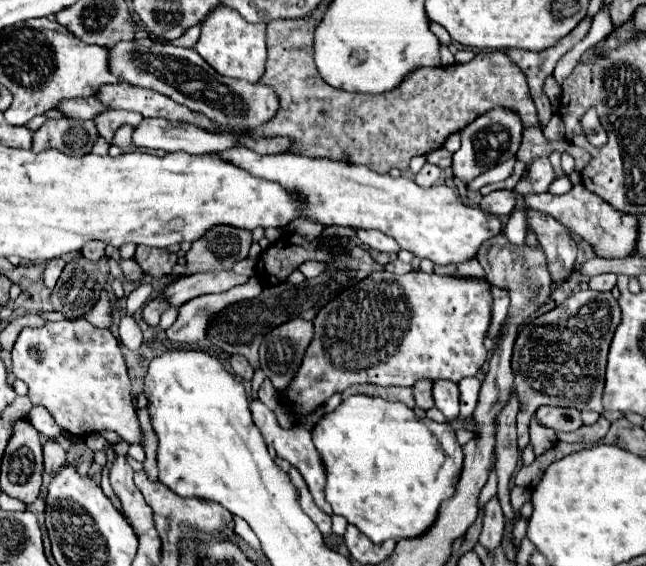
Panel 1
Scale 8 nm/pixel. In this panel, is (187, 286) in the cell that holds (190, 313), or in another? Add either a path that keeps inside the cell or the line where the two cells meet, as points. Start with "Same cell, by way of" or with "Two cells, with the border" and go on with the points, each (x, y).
Two cells, with the border (177, 308), (202, 295), (223, 293), (232, 289), (232, 287), (244, 285), (244, 283), (249, 281), (249, 278)

